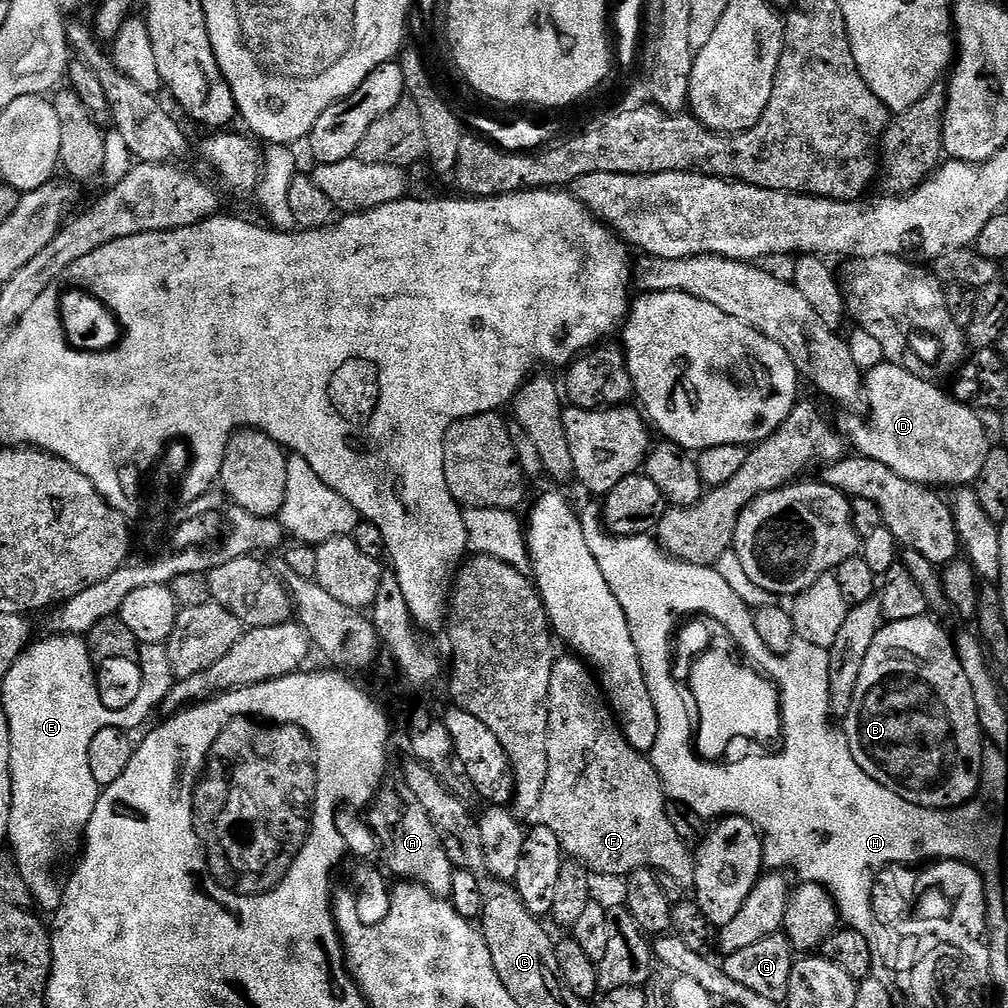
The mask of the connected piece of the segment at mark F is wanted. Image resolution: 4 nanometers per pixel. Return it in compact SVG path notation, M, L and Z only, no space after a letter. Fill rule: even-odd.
M567 655L553 663L550 674L548 769L539 823L554 830L561 849L595 875L624 878L639 868L695 869L693 849L678 838L666 814L668 800L652 761L626 742L588 665Z

